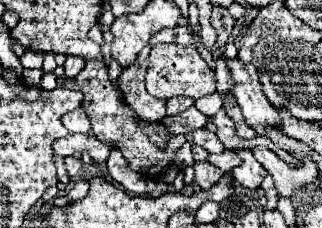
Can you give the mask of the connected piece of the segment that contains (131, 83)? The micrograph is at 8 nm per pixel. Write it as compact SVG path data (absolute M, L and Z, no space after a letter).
M149 44L144 47L138 59L130 67L124 67L118 77L118 87L126 103L148 123L162 121L166 117L166 101L152 97L144 87L144 75L149 64L151 48Z

